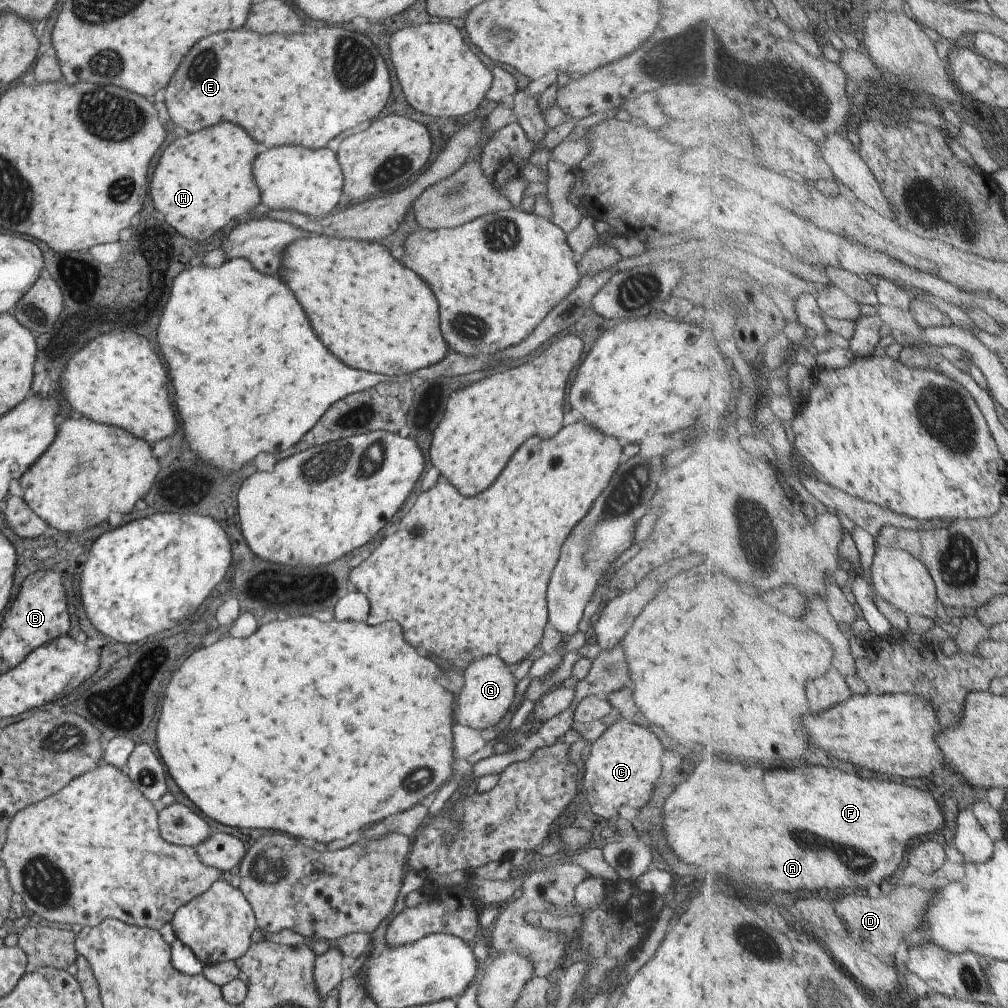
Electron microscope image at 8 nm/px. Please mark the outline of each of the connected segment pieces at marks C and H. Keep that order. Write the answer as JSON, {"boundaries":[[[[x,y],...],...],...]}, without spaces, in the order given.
{"boundaries":[[[[620,718],[606,726],[582,754],[579,792],[589,803],[592,814],[604,819],[617,819],[617,808],[622,804],[641,807],[652,798],[653,784],[661,774],[662,750],[657,737],[640,724]]],[[[219,122],[211,128],[199,130],[195,134],[173,140],[165,150],[161,150],[155,170],[149,180],[149,198],[157,212],[163,214],[163,220],[179,236],[203,240],[221,230],[229,220],[239,218],[244,212],[251,212],[260,202],[259,193],[252,175],[253,158],[257,154],[257,144],[235,124]]]]}

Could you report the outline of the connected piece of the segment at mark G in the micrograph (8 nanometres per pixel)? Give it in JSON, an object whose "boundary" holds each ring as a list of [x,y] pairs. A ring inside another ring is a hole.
{"boundary":[[[485,656],[479,660],[471,660],[469,664],[463,664],[463,666],[465,666],[462,676],[463,686],[459,694],[453,694],[452,724],[470,726],[475,730],[483,730],[497,724],[507,712],[507,708],[512,705],[515,686],[517,686],[509,665],[496,656]]]}

